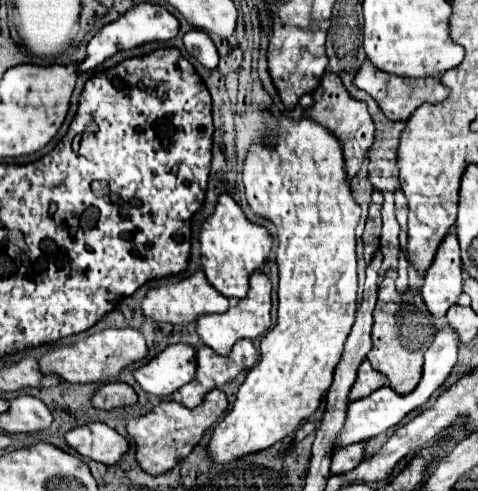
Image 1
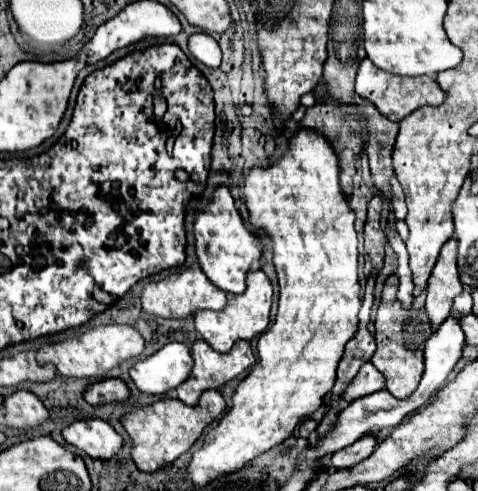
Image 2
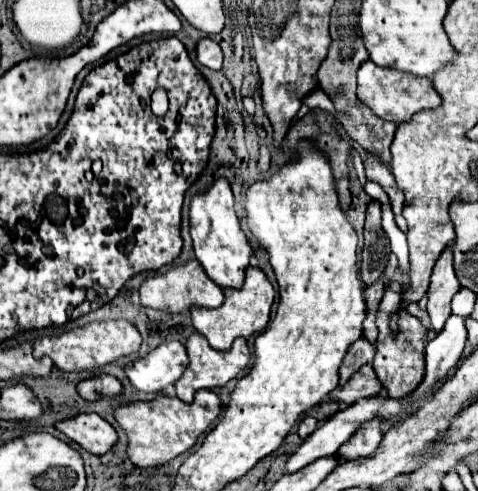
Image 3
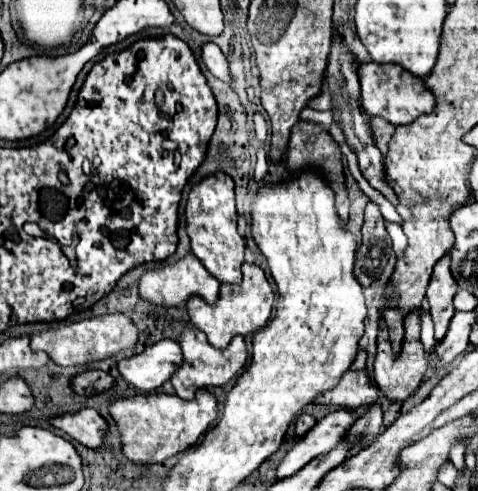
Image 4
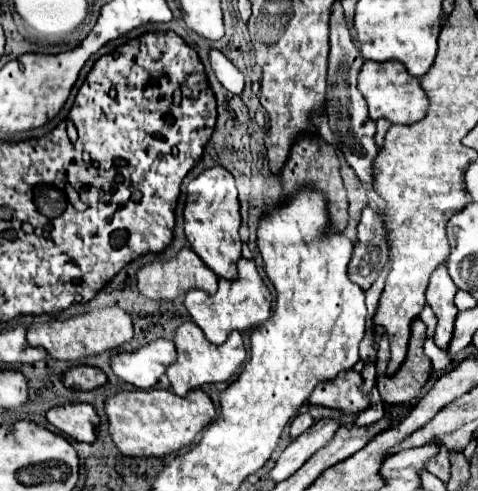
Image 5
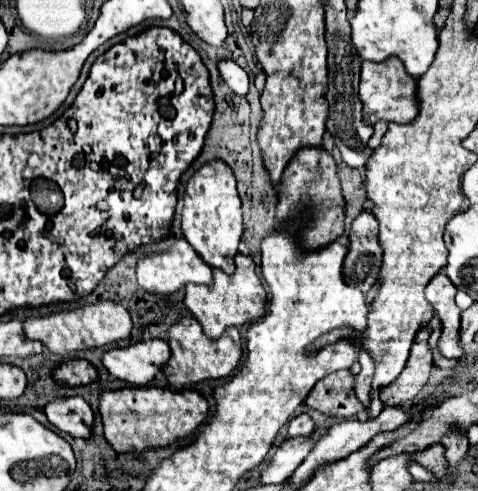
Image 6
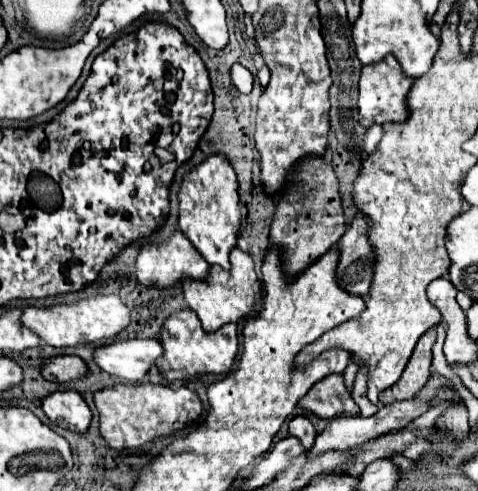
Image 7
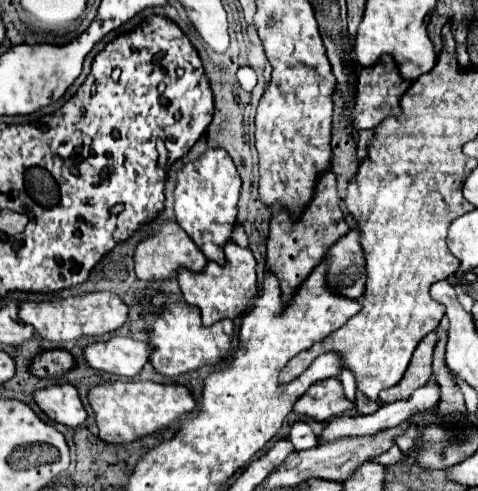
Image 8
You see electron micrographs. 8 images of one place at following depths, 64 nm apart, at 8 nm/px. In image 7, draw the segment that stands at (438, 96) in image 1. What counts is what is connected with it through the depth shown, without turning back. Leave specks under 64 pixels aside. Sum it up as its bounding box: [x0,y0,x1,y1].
[358,56,414,126]

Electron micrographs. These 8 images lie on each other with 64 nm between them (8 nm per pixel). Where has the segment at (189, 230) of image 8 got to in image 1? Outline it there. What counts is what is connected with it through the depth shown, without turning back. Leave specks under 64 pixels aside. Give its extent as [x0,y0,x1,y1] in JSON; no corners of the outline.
[200,194,272,298]

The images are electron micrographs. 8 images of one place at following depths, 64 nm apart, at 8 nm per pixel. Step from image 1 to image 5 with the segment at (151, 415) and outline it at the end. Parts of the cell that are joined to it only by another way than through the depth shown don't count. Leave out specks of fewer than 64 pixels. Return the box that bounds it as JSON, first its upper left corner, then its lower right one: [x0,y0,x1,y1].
[106,390,216,458]

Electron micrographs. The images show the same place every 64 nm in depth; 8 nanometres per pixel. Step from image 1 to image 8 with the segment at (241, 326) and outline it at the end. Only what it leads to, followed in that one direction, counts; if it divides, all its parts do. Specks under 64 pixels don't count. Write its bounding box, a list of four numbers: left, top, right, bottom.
[178,242,258,326]

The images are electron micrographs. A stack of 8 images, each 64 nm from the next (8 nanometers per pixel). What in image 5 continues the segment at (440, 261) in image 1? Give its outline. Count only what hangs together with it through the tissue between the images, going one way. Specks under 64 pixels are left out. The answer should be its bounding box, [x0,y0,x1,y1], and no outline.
[426,264,458,348]

